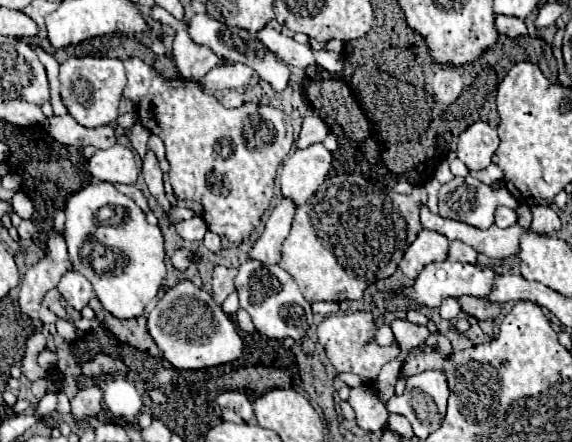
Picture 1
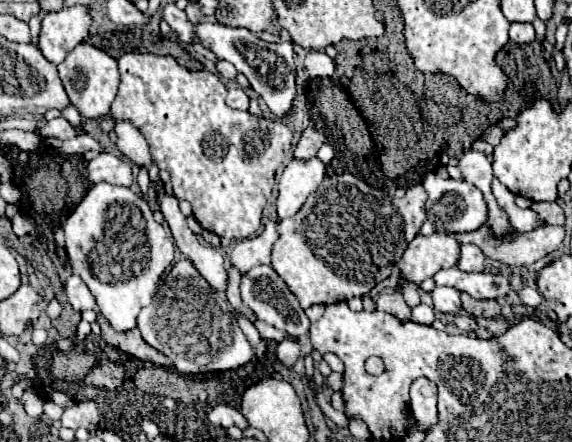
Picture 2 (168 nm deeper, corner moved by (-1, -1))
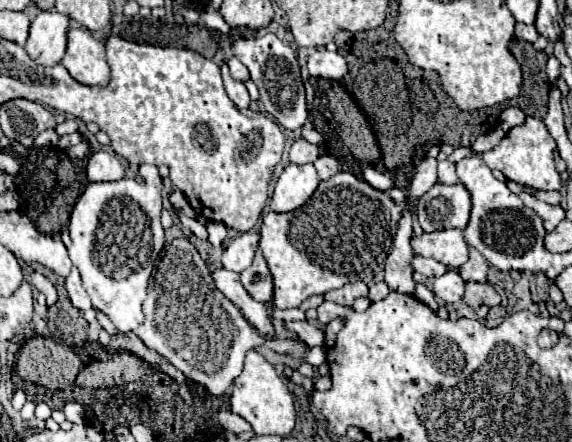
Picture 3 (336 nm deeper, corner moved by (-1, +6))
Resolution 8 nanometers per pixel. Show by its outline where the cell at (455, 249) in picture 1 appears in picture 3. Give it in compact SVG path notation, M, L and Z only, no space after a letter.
M468 246L470 250L470 258L466 264L460 266L460 276L466 280L466 282L486 282L486 268L488 268L488 262L484 260L484 256Z

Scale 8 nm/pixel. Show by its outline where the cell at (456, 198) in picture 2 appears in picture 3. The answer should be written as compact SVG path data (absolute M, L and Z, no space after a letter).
M434 184L418 202L418 222L424 232L468 226L472 198L464 184Z

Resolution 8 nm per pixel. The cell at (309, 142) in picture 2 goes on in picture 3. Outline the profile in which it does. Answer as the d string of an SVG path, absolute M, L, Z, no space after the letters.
M296 138L290 148L290 162L294 164L310 164L310 162L316 162L318 156L320 156L318 146L310 144L304 138Z

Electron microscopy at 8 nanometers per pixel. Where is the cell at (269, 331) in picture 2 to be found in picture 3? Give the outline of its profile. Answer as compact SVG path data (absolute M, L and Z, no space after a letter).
M288 322L284 326L286 326L286 330L294 332L298 340L306 342L310 348L324 344L324 330L312 326L310 322Z

